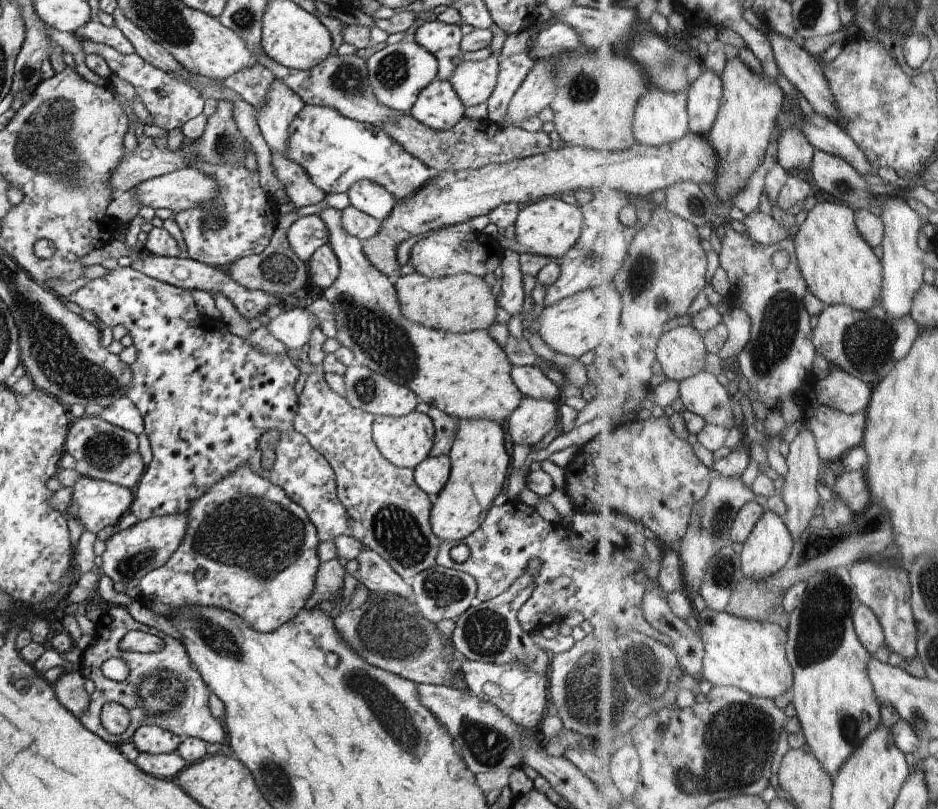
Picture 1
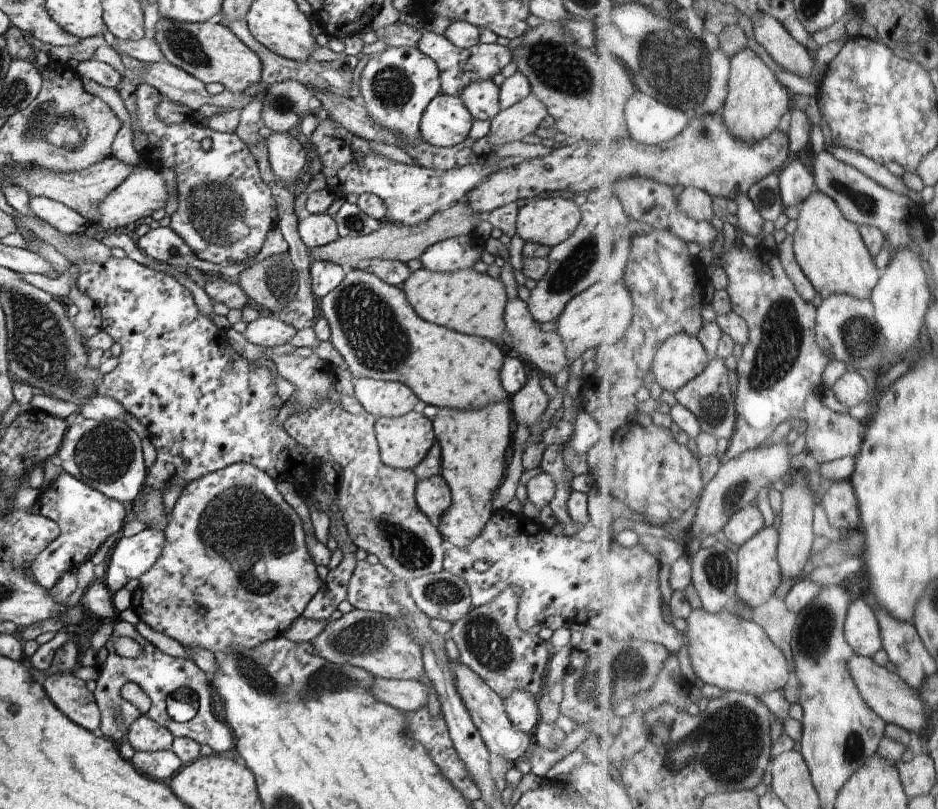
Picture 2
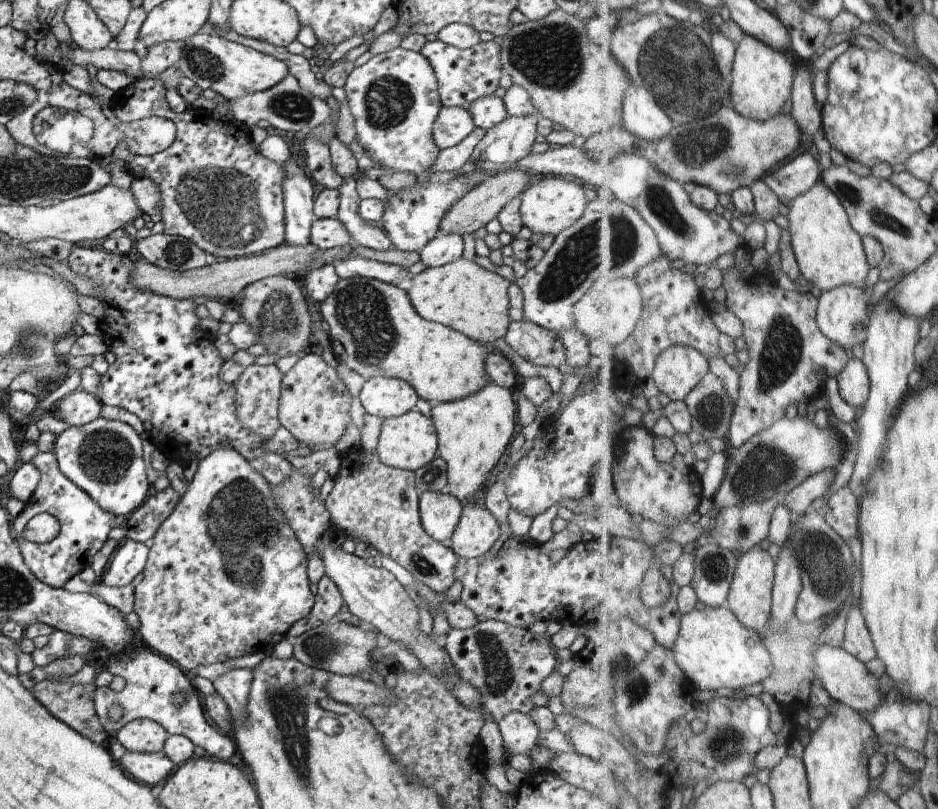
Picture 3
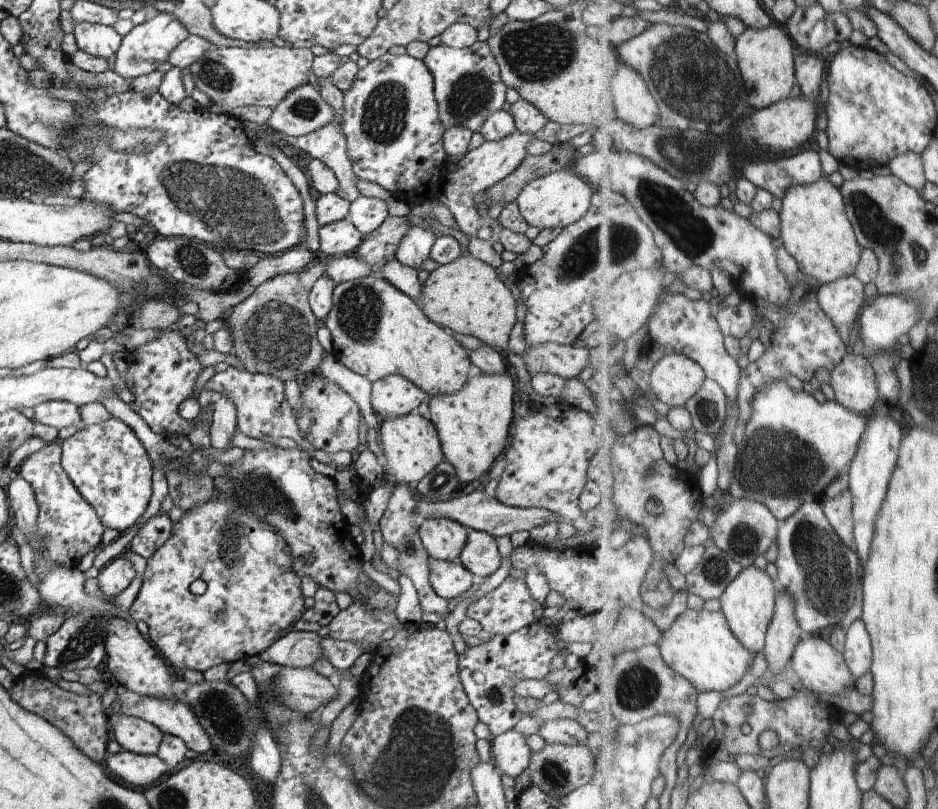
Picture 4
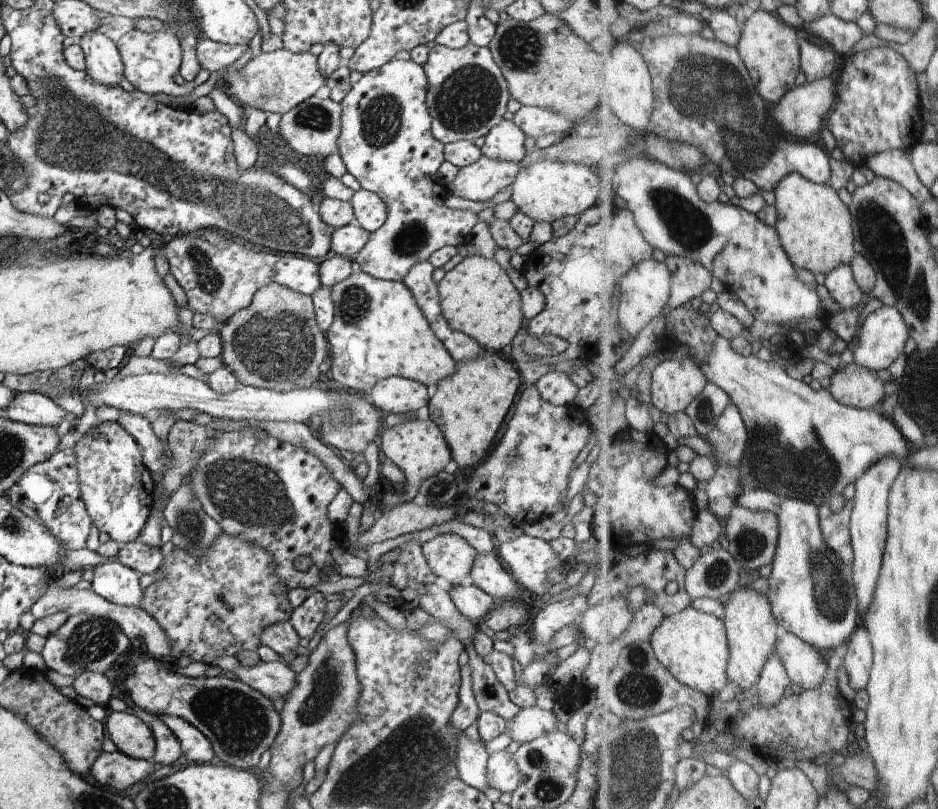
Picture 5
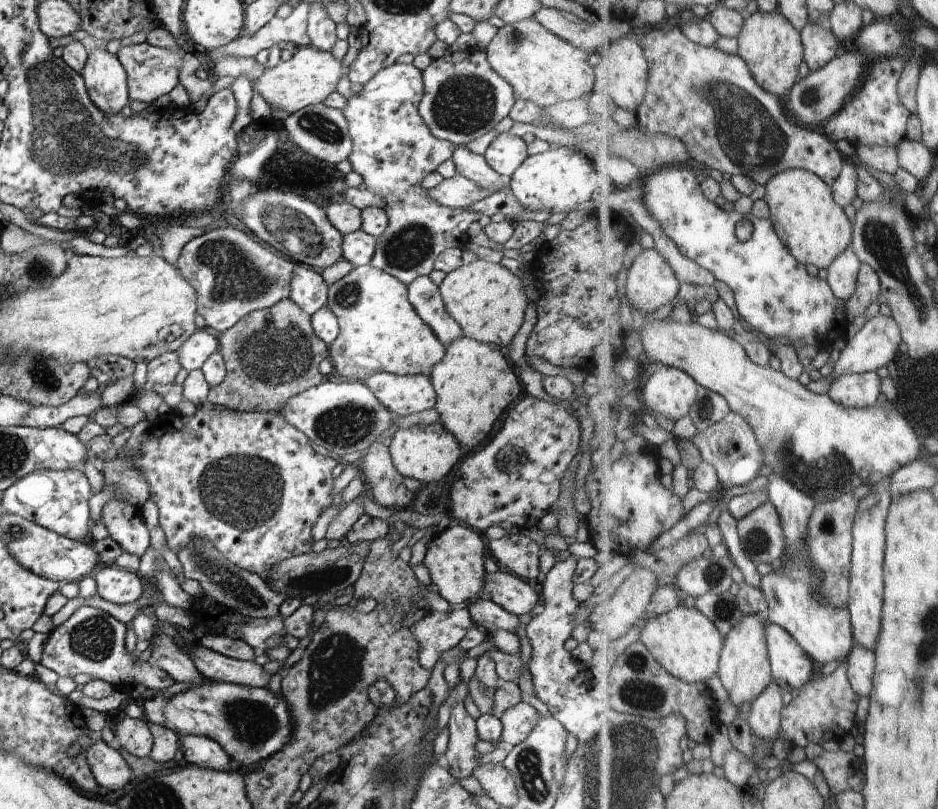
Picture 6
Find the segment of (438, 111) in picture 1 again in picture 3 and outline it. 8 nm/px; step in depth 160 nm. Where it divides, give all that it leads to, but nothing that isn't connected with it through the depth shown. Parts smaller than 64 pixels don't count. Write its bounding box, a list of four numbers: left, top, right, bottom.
[432,106,474,149]

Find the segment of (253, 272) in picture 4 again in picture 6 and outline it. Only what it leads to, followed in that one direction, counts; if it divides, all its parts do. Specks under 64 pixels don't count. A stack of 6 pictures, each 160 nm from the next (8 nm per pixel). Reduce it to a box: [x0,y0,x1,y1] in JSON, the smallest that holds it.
[289,262,329,316]

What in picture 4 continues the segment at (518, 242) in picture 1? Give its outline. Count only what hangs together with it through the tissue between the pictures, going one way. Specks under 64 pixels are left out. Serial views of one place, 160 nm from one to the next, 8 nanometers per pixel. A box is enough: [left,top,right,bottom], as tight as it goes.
[516,168,593,229]

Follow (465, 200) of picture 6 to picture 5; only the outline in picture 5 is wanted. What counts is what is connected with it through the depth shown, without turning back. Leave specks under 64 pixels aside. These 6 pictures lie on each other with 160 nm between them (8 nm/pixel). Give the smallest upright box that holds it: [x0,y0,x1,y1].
[448,155,520,202]

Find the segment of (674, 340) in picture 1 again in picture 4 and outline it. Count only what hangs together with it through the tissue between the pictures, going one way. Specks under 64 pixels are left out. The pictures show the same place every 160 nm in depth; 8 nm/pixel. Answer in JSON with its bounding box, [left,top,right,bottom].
[650,353,708,408]

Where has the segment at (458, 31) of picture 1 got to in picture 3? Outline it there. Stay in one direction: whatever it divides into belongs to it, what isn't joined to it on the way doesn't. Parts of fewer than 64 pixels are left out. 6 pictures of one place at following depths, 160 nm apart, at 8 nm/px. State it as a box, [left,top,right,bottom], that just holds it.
[419,37,504,109]

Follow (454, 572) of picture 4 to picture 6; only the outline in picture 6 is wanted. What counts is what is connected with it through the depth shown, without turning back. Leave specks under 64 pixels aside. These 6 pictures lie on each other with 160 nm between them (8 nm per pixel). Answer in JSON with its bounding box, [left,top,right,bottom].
[466,599,519,634]

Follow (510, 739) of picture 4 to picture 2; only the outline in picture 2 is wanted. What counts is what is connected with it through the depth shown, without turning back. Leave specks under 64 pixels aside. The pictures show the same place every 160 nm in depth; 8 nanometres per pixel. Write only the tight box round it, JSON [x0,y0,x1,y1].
[503,689,539,735]

